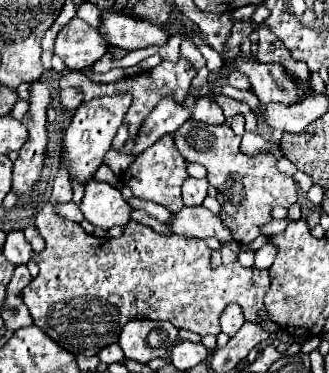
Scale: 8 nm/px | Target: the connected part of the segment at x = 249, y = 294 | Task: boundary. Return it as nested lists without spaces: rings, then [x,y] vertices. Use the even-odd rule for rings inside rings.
[[[61,165],[49,203],[37,213],[35,223],[39,233],[43,235],[47,247],[43,253],[33,253],[33,259],[39,265],[39,275],[23,289],[25,305],[33,317],[33,323],[41,327],[55,343],[65,347],[73,355],[97,355],[99,349],[117,343],[119,331],[131,319],[151,319],[151,321],[169,321],[177,329],[189,329],[193,333],[217,335],[219,317],[229,303],[239,303],[245,319],[251,323],[259,323],[267,333],[277,333],[281,327],[273,323],[263,307],[263,295],[269,287],[267,271],[255,271],[241,267],[239,263],[221,265],[219,269],[211,269],[211,249],[205,241],[183,239],[181,235],[159,235],[151,227],[131,221],[125,227],[125,233],[119,239],[101,239],[95,235],[87,235],[79,223],[65,221],[55,215],[55,203],[71,201],[71,183],[69,173]]]

